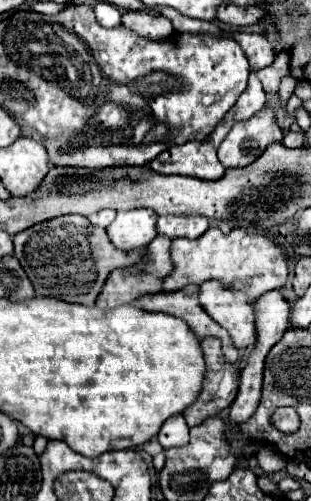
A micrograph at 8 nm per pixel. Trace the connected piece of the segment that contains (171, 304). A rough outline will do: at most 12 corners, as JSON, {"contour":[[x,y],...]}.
{"contour":[[197,286],[145,294],[133,306],[187,322],[199,338],[217,336],[223,356],[239,360],[227,330],[199,306]]}

